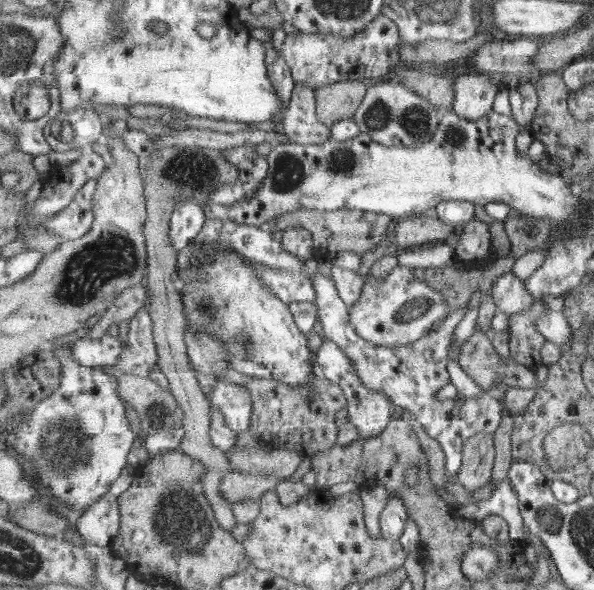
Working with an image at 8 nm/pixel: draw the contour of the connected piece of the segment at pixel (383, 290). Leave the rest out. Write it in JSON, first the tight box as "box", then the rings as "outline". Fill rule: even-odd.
{"box":[349,265,450,347],"outline":[[[397,265],[386,278],[365,278],[362,295],[349,309],[350,323],[363,339],[378,347],[406,347],[430,334],[432,327],[450,313],[449,305],[426,281],[414,277],[413,268]]]}

